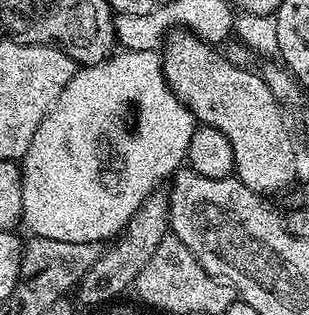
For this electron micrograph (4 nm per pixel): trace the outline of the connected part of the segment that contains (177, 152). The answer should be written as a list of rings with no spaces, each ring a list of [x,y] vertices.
[[[127,50],[113,52],[112,56],[97,65],[85,65],[77,68],[76,73],[66,83],[62,95],[52,105],[52,110],[38,123],[38,131],[34,131],[34,139],[30,139],[30,147],[19,162],[22,179],[22,225],[34,237],[46,239],[62,239],[62,243],[90,243],[91,241],[107,242],[120,234],[128,220],[142,207],[142,203],[151,193],[157,192],[159,181],[171,178],[185,164],[190,147],[190,139],[198,128],[198,122],[192,112],[173,95],[172,89],[164,78],[164,62],[157,50]]]

